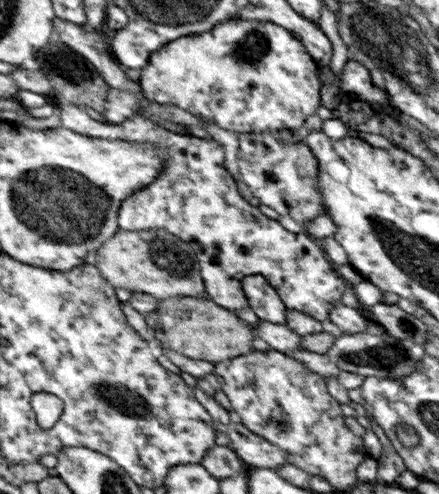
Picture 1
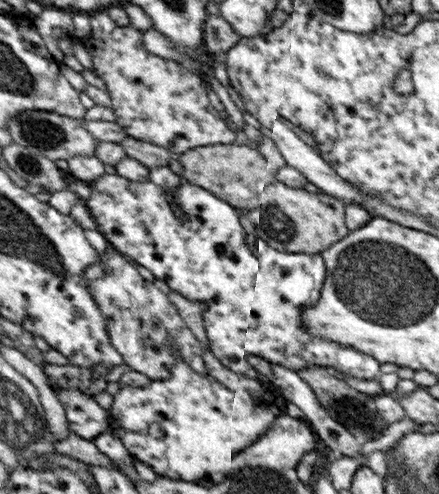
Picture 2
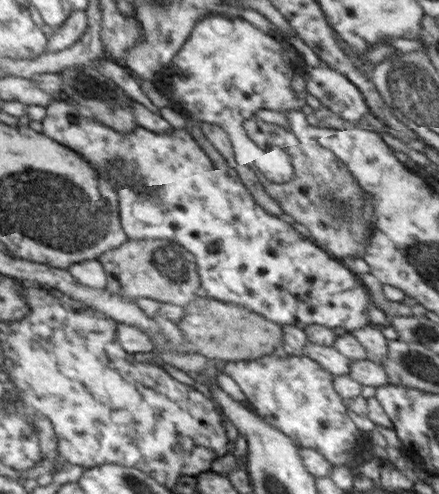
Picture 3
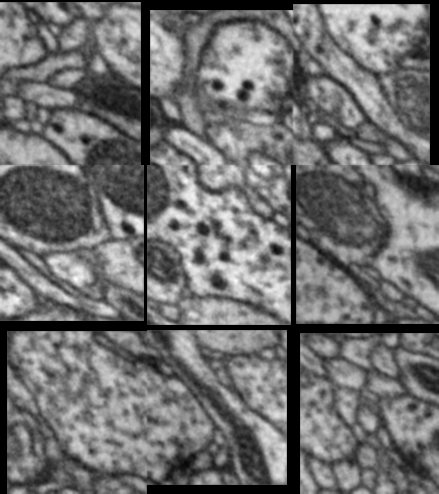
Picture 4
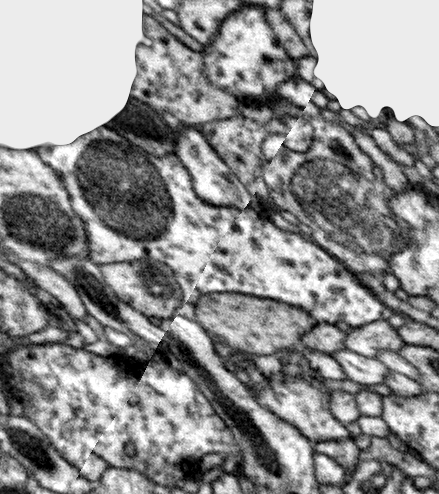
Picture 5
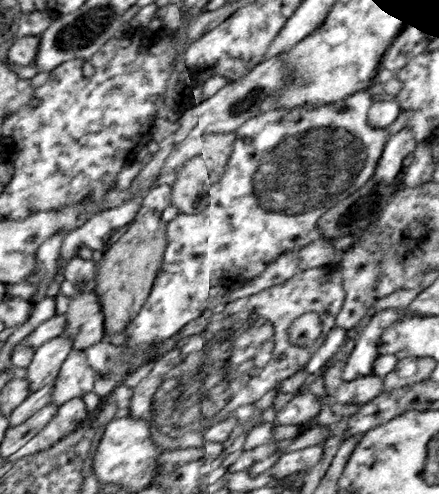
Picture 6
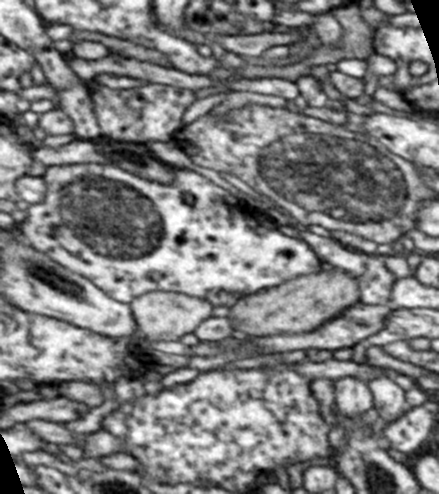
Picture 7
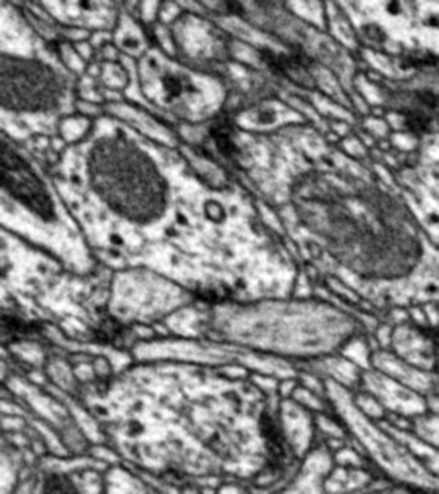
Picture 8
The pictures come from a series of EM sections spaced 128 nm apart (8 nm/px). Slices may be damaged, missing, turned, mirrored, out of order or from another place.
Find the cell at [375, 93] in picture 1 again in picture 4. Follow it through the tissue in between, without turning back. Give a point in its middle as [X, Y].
[331, 95]

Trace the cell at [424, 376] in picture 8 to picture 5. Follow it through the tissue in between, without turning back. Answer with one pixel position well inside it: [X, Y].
[369, 340]

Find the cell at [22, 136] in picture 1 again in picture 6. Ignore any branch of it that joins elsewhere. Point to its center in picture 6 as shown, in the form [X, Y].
[342, 56]

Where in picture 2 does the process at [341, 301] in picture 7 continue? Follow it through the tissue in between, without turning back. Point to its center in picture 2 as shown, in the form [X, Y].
[236, 173]

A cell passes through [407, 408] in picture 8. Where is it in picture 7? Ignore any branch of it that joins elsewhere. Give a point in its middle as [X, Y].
[402, 324]

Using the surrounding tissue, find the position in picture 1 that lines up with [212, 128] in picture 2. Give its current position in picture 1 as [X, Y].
[231, 376]

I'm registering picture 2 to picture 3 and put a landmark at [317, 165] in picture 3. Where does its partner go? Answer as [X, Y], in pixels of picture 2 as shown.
[125, 334]

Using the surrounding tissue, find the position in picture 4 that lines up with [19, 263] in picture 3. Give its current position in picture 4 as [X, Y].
[8, 255]

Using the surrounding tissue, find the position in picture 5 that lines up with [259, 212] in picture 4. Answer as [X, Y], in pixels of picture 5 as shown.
[266, 207]

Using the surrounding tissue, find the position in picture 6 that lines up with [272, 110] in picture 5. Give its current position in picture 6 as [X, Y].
[345, 334]

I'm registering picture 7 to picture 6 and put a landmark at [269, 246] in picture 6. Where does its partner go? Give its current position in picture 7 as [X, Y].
[197, 202]

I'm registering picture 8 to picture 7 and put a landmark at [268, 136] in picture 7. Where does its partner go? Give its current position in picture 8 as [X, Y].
[304, 160]

